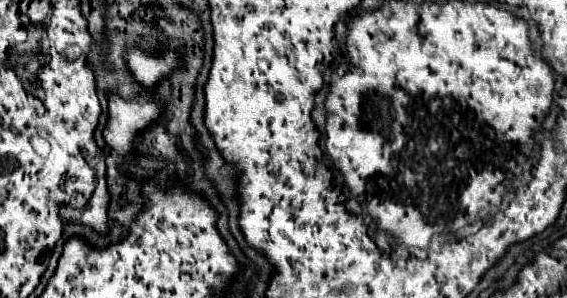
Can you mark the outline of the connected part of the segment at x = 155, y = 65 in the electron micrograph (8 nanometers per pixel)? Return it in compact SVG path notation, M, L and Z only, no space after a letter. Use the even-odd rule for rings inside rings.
M137 49L129 51L129 67L131 67L135 79L149 89L161 77L169 75L171 69L175 69L177 65L179 65L179 59L175 53L165 53L163 57L151 57L151 55L137 51Z

